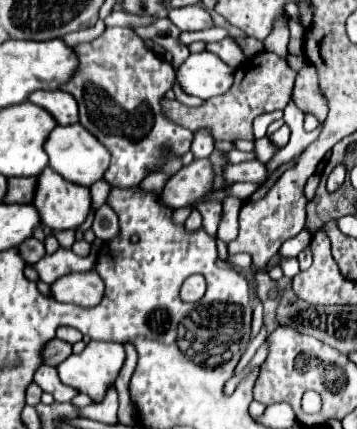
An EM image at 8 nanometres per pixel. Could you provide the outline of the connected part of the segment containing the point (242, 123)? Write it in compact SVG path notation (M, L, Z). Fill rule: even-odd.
M261 52L245 60L235 74L233 86L227 90L227 94L221 94L209 98L199 108L189 108L177 100L163 100L165 114L177 122L179 126L195 132L195 130L209 130L215 140L233 142L236 139L254 140L252 123L260 114L272 112L276 109L283 110L291 98L293 82L297 72L293 72L283 58L271 52ZM239 70L241 70L241 82L239 82Z

